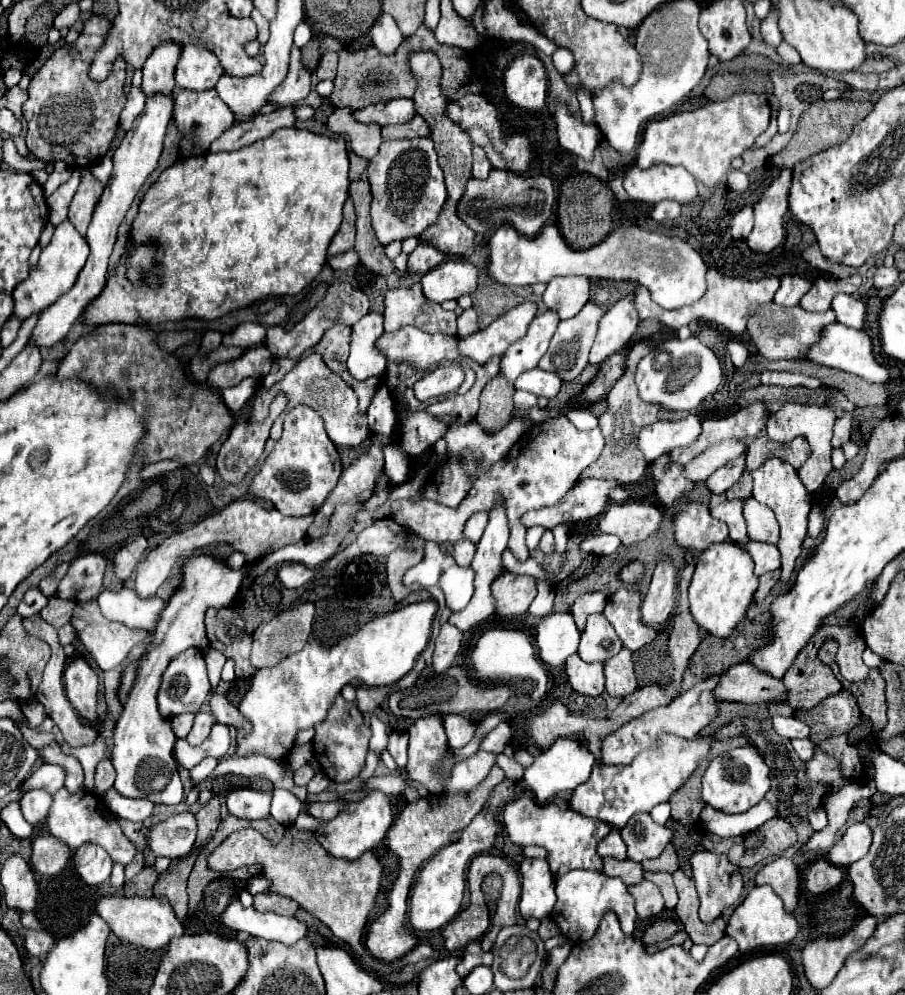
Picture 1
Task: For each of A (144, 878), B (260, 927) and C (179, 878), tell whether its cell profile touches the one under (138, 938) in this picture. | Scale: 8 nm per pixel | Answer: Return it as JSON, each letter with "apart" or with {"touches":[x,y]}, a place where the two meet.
{"A":{"touches":[136,896]},"B":"apart","C":{"touches":[170,906]}}

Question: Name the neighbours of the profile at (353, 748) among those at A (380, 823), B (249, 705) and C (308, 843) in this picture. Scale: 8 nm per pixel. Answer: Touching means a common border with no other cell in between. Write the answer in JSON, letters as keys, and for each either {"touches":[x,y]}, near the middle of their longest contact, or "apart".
{"A":"apart","B":{"touches":[328,710]},"C":"apart"}

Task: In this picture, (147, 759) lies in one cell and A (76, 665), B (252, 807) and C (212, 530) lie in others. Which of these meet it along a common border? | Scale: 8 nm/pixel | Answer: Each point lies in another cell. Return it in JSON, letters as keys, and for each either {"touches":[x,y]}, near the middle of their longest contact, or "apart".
{"A":"apart","B":"apart","C":{"touches":[186,556]}}

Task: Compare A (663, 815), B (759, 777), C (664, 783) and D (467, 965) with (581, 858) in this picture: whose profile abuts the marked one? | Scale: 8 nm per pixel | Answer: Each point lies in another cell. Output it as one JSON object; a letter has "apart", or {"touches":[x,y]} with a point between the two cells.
{"A":"apart","B":"apart","C":{"touches":[590,816]},"D":"apart"}

